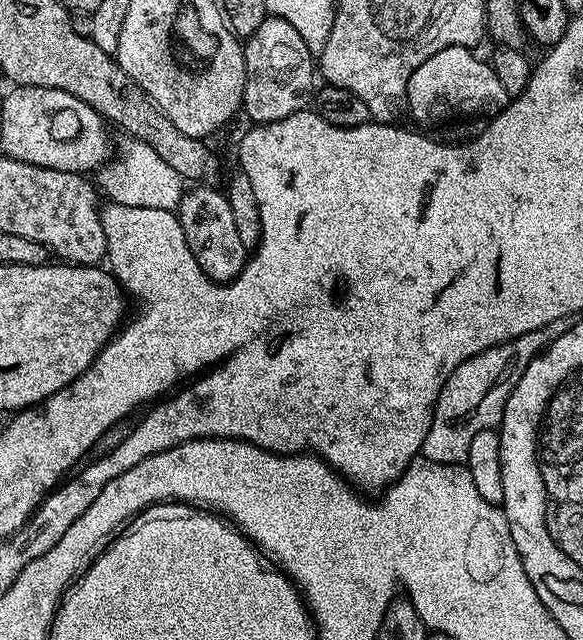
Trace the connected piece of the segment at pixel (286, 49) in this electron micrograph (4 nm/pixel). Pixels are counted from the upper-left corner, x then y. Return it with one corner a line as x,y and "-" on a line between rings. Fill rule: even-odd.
274,17
263,19
259,28
246,38
243,56
247,76
241,111
252,119
252,124
276,123
312,106
317,91
317,59
289,21

